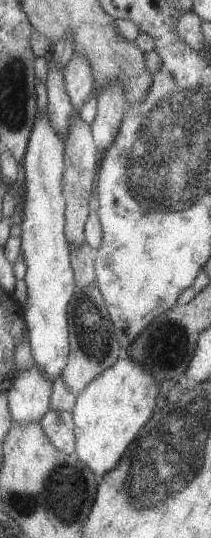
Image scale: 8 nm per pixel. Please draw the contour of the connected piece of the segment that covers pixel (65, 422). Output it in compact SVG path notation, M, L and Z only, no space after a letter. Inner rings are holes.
M50 408L41 418L45 435L58 450L74 455L76 450L75 424L73 414L68 411L60 412Z

